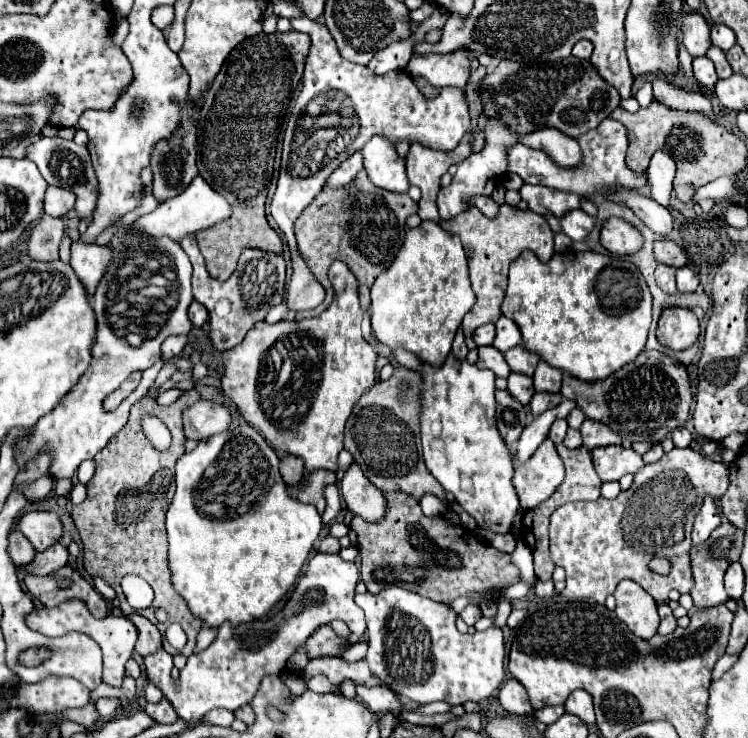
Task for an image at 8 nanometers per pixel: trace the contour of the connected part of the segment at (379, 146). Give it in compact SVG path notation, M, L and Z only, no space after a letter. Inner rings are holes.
M372 137L364 149L364 169L376 187L404 193L410 183L404 173L404 159L396 153L396 147L386 137Z

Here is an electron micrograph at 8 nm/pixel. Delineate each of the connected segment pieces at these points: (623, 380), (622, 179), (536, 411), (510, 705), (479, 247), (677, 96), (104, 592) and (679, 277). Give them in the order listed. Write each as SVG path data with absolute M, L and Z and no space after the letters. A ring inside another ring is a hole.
M642 351L636 361L616 371L614 381L608 377L604 381L586 383L572 377L570 373L564 373L562 395L576 401L588 419L612 427L616 433L620 433L622 439L628 439L632 443L646 439L662 443L668 433L686 423L692 403L686 367L660 351Z
M606 117L596 129L578 137L578 143L582 147L584 163L576 169L562 169L546 153L542 153L538 149L530 149L522 143L516 143L508 153L508 173L516 173L518 177L522 177L524 183L544 185L544 187L552 187L552 189L560 189L560 191L570 191L576 195L594 197L594 195L604 195L608 189L620 189L620 187L634 189L634 191L648 195L646 173L636 175L624 163L624 155L628 149L628 137L626 137L626 127L622 123Z
M534 393L532 401L530 401L530 411L532 415L540 415L552 407L556 407L562 401L560 393Z
M514 679L506 681L500 689L498 689L498 701L500 705L512 713L512 715L532 715L534 709L528 701L528 693L522 689L520 683L516 683Z
M506 203L500 207L496 219L488 219L476 207L472 207L470 211L460 213L450 221L442 221L440 225L444 231L458 235L466 249L474 249L474 257L468 259L468 269L470 269L472 289L476 293L476 303L474 309L470 309L462 321L462 329L466 337L472 335L474 329L484 323L496 323L498 317L502 315L500 305L506 291L508 267L522 251L530 249L532 253L536 253L540 261L548 261L554 255L554 233L548 221L542 215L532 211L516 211Z
M654 79L654 97L670 109L684 109L684 111L702 111L712 115L710 99L700 95L700 91L680 87L668 79Z
M92 577L92 583L94 583L94 587L96 587L96 591L104 597L104 599L108 599L108 601L112 601L114 597L116 597L116 593L114 593L114 589L106 583L106 581L102 581L102 579L98 579L98 577Z
M680 267L676 271L676 285L678 285L678 291L682 291L682 293L696 291L698 277L696 277L696 273L690 267Z

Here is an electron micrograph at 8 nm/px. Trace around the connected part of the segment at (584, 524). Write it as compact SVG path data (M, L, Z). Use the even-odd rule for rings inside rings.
M674 447L670 453L664 453L660 461L636 473L632 487L622 491L616 499L600 497L598 501L576 501L556 509L550 517L550 553L554 563L566 571L562 597L567 601L604 603L622 579L636 581L656 603L666 603L672 589L690 593L692 573L688 551L692 545L692 521L704 495L720 499L728 485L728 465L712 461L690 447ZM654 555L672 559L670 575L662 577L648 569Z

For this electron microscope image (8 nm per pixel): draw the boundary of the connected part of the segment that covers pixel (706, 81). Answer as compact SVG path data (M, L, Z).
M696 57L692 61L692 69L694 69L694 77L702 87L714 87L714 83L718 81L716 71L712 61L708 61L708 57Z

